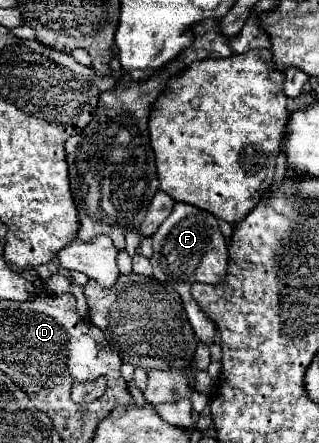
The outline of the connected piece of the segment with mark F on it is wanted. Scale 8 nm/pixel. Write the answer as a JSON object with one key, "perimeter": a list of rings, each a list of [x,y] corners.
{"perimeter":[[[177,202],[171,216],[159,226],[159,230],[151,236],[153,238],[153,276],[161,282],[167,282],[175,286],[175,290],[181,296],[183,308],[187,312],[187,318],[205,344],[215,342],[215,326],[213,322],[201,312],[199,304],[191,296],[191,286],[195,282],[205,284],[221,284],[227,274],[227,242],[225,236],[219,230],[217,218],[205,210],[199,210],[197,206],[189,206],[183,202]]]}

